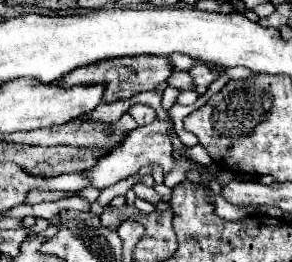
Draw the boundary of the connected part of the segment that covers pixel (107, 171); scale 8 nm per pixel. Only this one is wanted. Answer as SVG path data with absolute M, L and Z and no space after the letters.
M160 119L152 121L150 125L144 125L144 127L130 131L126 135L124 143L114 147L108 155L100 157L92 169L84 171L88 185L92 185L96 189L106 189L106 187L116 185L118 181L126 179L130 175L136 175L140 171L140 167L146 167L152 163L160 163L164 167L164 173L168 173L172 169L172 143L168 139L168 131L170 131L170 125L166 121L160 121Z

